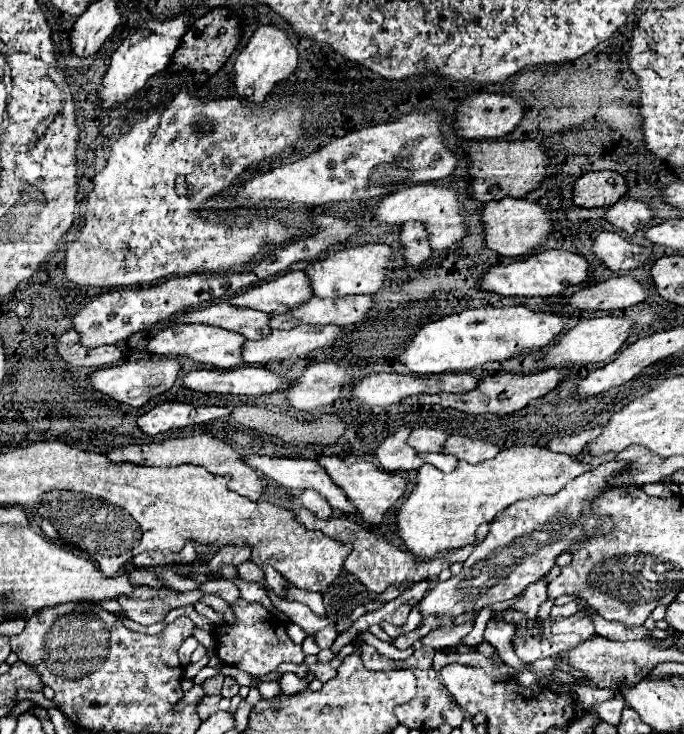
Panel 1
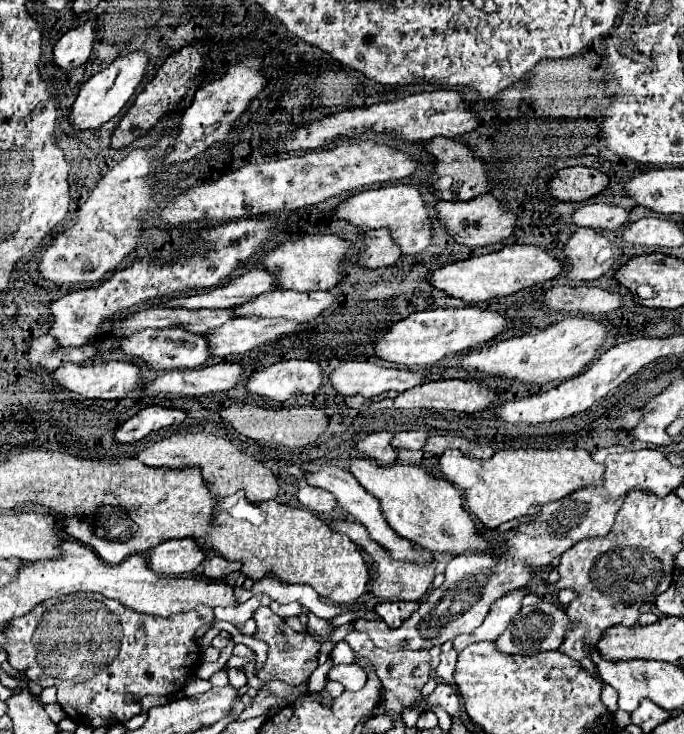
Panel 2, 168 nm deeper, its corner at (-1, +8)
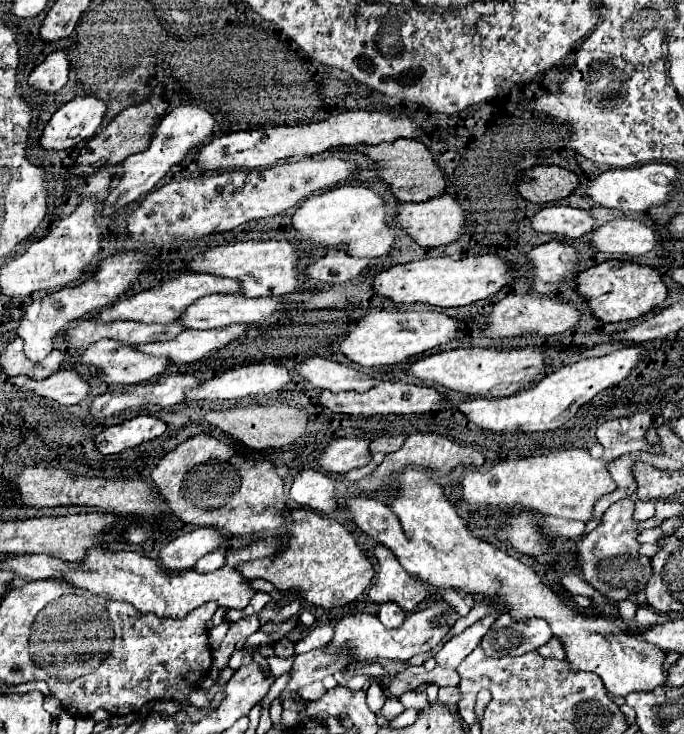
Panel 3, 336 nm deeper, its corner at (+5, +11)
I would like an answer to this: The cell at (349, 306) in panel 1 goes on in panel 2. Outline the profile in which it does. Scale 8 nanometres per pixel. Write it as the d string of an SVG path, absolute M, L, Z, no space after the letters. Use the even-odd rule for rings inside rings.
M269 291L261 293L257 299L245 301L233 307L235 317L283 317L293 319L297 323L311 321L319 317L333 301L329 291L313 291L313 293L299 293L299 291Z

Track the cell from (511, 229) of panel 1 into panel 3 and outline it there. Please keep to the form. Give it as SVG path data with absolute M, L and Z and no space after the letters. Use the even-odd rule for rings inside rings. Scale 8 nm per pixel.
M439 196L439 198L431 198L427 202L419 202L419 204L415 204L415 202L401 204L401 208L397 212L397 222L405 228L405 232L419 246L435 248L435 246L451 244L463 236L463 230L467 228L467 214L455 196Z

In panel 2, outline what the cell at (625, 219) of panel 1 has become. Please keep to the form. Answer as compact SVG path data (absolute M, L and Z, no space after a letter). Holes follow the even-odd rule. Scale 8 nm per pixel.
M603 203L581 205L571 215L571 223L575 223L577 227L589 227L595 231L599 229L615 231L625 223L625 219L627 219L625 209L615 207L615 205L603 205Z

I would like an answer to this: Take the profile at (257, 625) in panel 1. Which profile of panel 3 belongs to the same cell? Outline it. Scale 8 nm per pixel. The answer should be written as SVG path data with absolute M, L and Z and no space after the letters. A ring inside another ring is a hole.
M313 682L312 684L303 687L299 691L299 695L305 700L318 700L326 692L327 690L324 688L322 682Z

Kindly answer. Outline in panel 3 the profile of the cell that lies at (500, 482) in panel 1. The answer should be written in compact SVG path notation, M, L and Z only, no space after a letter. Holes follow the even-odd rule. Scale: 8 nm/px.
M569 448L555 450L531 458L497 460L489 470L463 468L463 500L477 508L517 508L531 510L541 516L559 516L589 522L593 504L599 496L615 490L615 482L605 470L603 460L595 460L587 450Z

